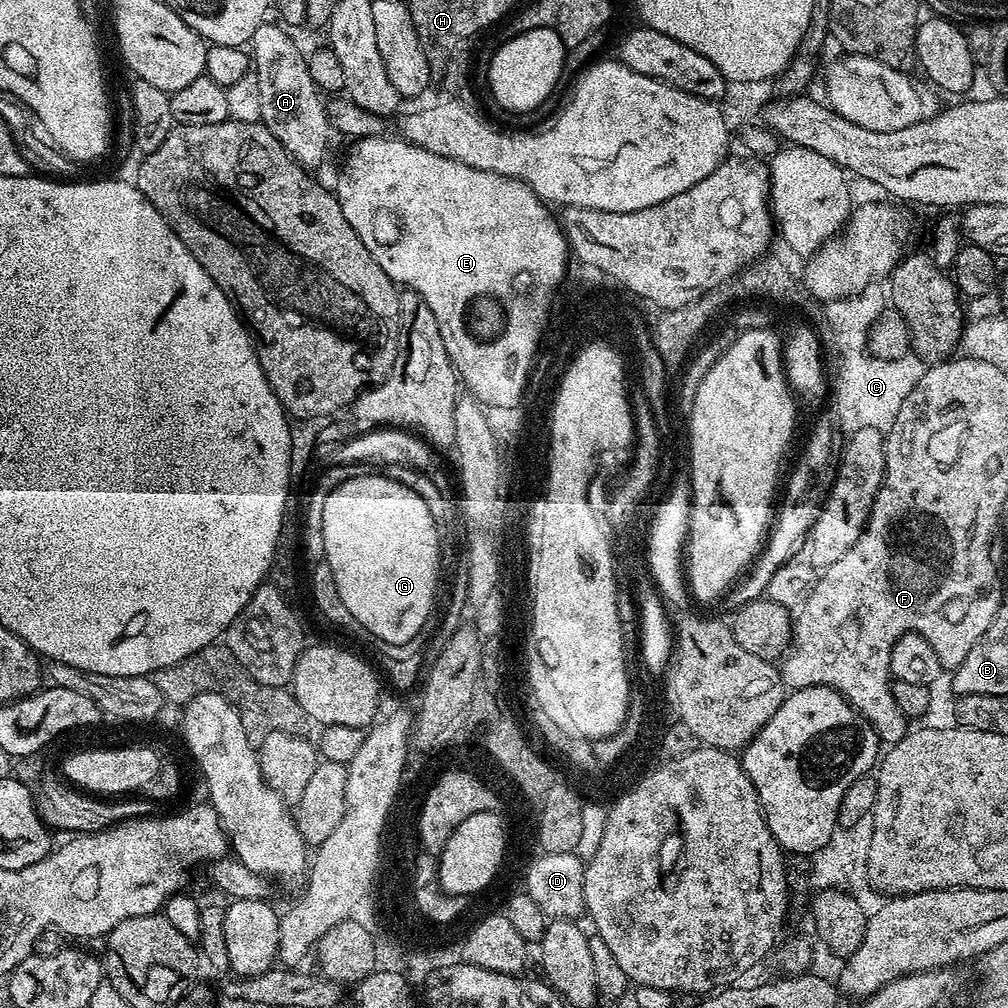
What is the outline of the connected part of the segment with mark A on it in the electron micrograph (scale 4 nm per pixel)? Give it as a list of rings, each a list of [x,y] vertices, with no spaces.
[[[260,24],[250,41],[250,64],[258,78],[258,91],[262,97],[260,118],[270,134],[282,142],[302,167],[316,170],[328,152],[330,121],[326,100],[314,86],[314,78],[310,78],[307,55],[303,51],[300,53],[299,46],[288,37],[289,29],[276,24]]]

